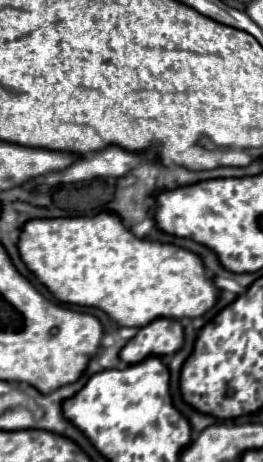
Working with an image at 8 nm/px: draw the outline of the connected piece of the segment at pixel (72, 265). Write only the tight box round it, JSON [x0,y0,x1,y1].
[18,211,218,327]

